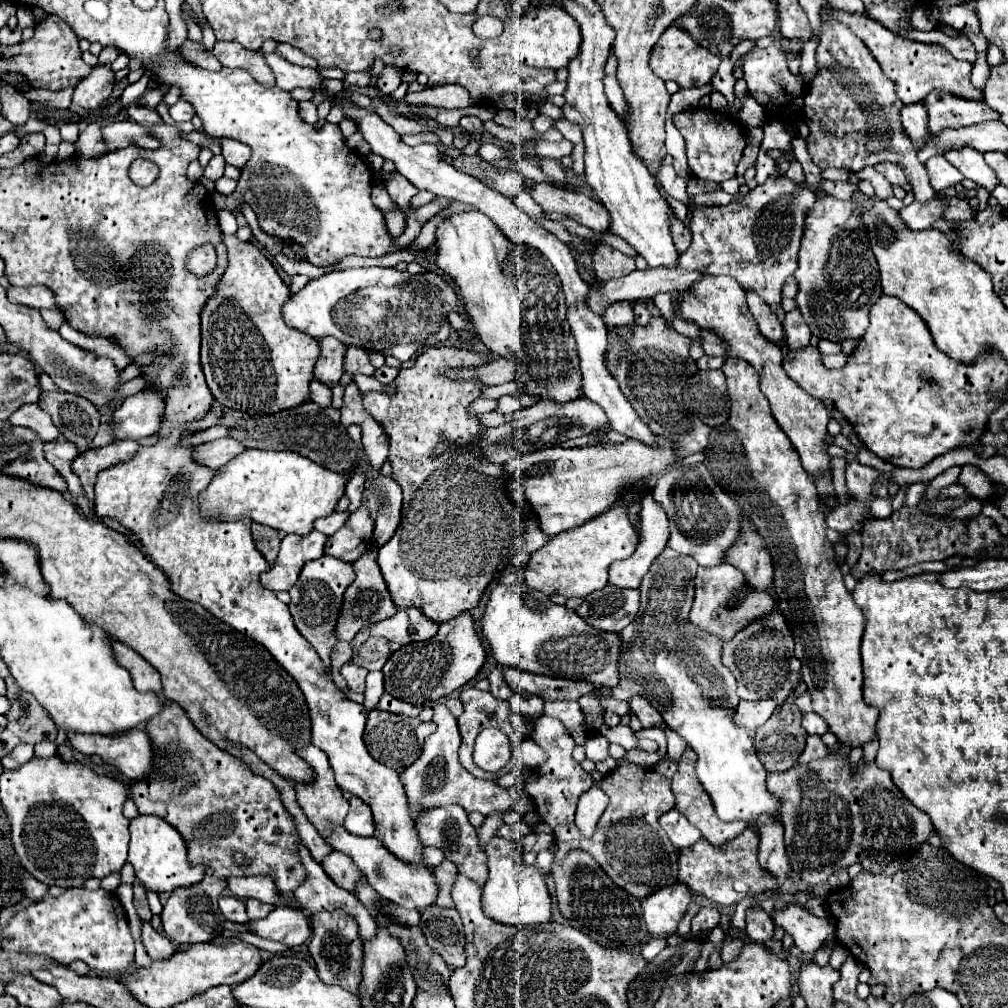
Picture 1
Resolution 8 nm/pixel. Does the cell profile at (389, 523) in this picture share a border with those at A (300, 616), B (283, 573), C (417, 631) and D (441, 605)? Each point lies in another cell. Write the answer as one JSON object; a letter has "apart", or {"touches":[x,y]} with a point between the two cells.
{"A":"apart","B":"apart","C":"apart","D":{"touches":[387,541]}}

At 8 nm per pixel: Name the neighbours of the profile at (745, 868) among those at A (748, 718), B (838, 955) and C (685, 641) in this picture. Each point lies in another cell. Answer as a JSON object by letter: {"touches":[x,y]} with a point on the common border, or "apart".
{"A":"apart","B":"apart","C":{"touches":[753,829]}}

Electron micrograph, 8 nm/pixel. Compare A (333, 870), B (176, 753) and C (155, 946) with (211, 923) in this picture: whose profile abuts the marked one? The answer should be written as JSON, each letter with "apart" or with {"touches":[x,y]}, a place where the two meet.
{"A":"apart","B":{"touches":[217,877]},"C":{"touches":[170,939]}}

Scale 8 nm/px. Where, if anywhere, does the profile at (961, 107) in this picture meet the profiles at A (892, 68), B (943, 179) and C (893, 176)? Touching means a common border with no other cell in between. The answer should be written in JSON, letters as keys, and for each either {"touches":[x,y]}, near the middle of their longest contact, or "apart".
{"A":{"touches":[954,96]},"B":"apart","C":"apart"}

